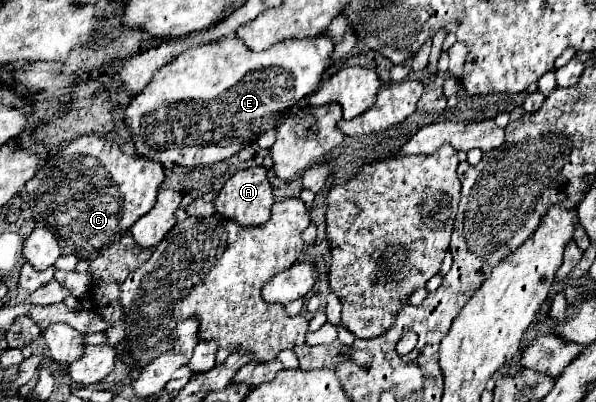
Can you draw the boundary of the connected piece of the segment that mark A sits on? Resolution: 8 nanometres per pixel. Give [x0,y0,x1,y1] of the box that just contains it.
[215,166,271,226]

